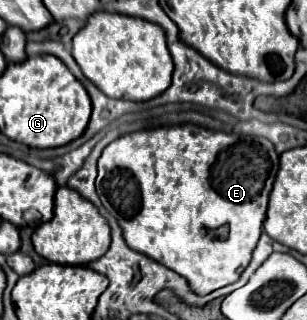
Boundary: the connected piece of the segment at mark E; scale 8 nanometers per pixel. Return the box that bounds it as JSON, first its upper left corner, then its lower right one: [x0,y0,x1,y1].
[95,124,279,296]

